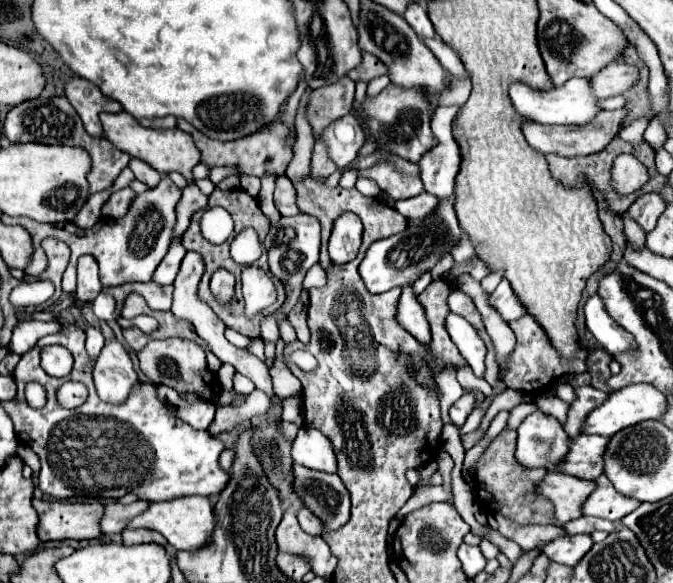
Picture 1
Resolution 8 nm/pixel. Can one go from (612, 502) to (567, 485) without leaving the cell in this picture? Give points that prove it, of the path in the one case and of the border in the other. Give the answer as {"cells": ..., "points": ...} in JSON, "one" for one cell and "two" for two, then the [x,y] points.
{"cells":"two","points":[[582,517],[581,506],[585,502],[586,497],[589,497],[590,493],[594,492],[596,488],[594,481]]}

